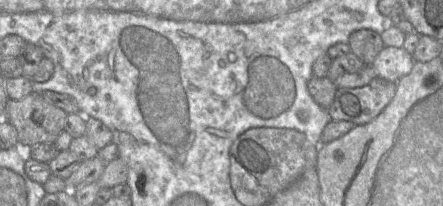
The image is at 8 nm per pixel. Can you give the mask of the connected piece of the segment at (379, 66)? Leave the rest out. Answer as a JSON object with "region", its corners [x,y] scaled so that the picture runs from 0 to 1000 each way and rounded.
{"region":[[[869,223],[837,316],[856,379],[896,398],[928,350],[937,301],[910,228]]]}

